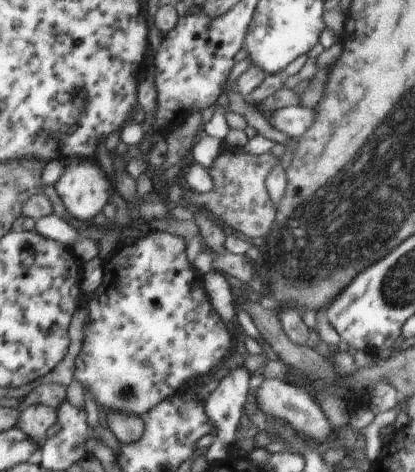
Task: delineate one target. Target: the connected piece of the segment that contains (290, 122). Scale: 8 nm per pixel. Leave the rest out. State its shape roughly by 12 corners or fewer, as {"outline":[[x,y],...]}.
{"outline":[[313,105],[268,116],[278,131],[299,138],[316,122]]}

